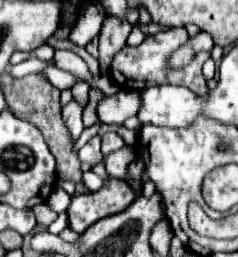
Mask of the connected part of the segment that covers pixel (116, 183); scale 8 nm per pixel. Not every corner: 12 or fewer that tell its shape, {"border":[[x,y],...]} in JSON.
{"border":[[108,179],[100,191],[76,193],[68,223],[82,233],[136,198],[126,181]]}

